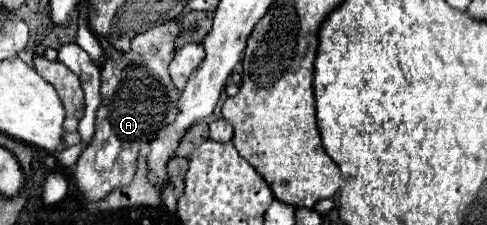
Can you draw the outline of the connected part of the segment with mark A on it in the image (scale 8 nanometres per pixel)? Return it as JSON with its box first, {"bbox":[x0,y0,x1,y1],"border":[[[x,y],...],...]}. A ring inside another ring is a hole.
{"bbox":[72,20,180,202],"border":[[[174,20],[154,26],[136,34],[126,54],[114,52],[100,38],[106,50],[106,64],[102,66],[102,106],[96,112],[96,132],[82,150],[72,174],[84,202],[100,202],[114,188],[130,184],[142,142],[150,142],[178,114],[180,92],[170,84],[168,64],[174,56],[174,40],[180,30],[180,24]]]}

